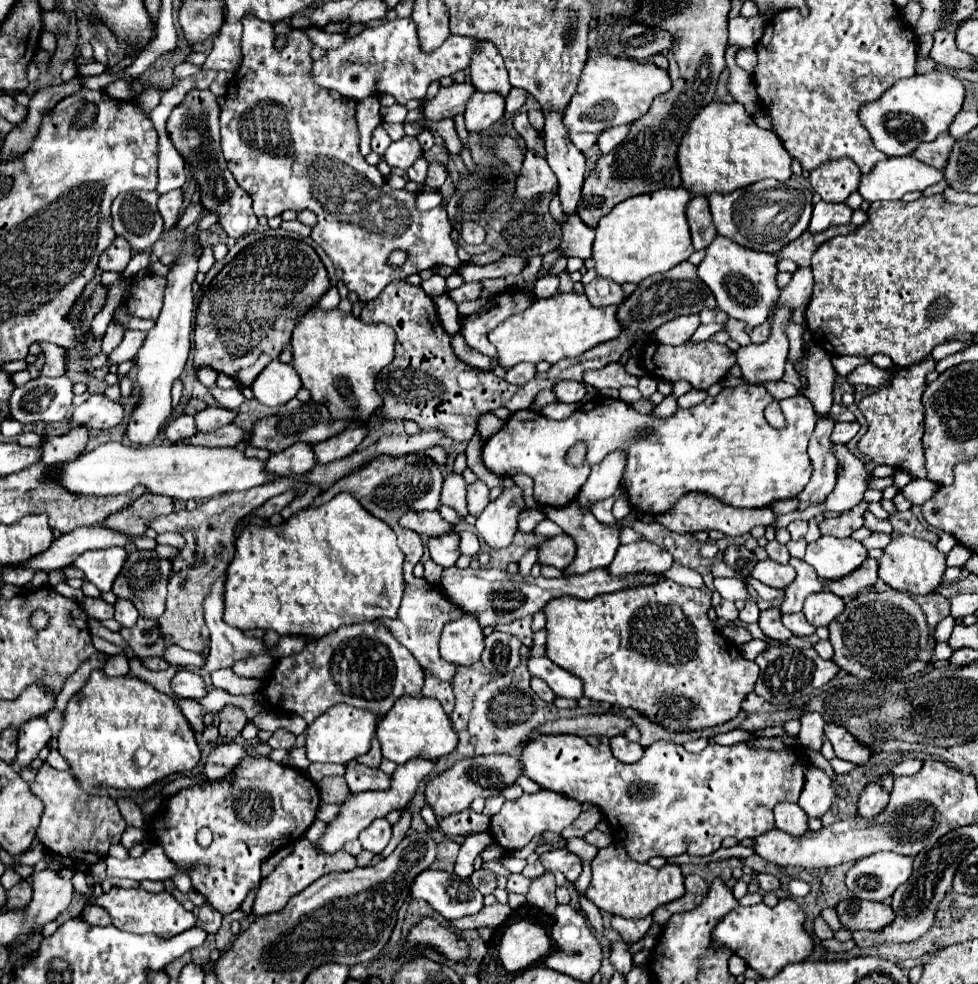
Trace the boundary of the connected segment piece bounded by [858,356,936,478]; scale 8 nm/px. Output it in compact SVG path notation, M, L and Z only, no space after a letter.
M928 356L924 364L912 364L900 368L892 382L868 396L858 404L862 416L868 422L868 432L860 438L858 448L862 454L872 458L876 464L888 464L898 470L906 470L916 478L926 478L924 452L922 452L922 434L924 434L924 410L922 410L922 392L926 388L924 378L936 368L936 360Z

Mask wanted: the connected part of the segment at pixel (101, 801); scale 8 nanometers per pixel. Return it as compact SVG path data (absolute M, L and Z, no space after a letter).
M44 762L36 780L30 784L30 790L44 802L44 814L36 838L50 854L66 856L74 862L94 864L108 856L110 846L118 844L122 832L126 830L126 822L118 812L116 800L108 794L84 796L70 770L60 772Z

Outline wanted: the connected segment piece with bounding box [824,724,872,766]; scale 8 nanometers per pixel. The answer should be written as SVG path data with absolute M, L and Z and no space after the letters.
M826 724L824 726L824 736L832 742L834 746L834 754L840 760L848 760L852 764L866 764L870 760L870 748L860 744L844 726L836 726L836 724Z

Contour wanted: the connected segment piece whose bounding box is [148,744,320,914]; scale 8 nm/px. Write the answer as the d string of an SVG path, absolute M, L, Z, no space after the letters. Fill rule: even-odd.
M260 744L254 752L248 752L248 756L228 776L226 782L204 782L200 786L180 790L168 800L166 808L148 826L152 838L158 836L158 842L164 846L166 856L188 870L192 888L200 892L208 900L208 904L214 906L220 914L230 914L236 908L240 908L250 888L260 884L260 866L276 850L276 844L286 836L286 840L300 838L314 822L316 810L320 806L318 788L304 772L276 764L268 758L254 758L256 754L266 756L270 750L272 748L268 744ZM156 822L164 822L162 828L156 830ZM204 826L208 826L214 834L214 840L208 848L200 848L196 842L196 832Z

